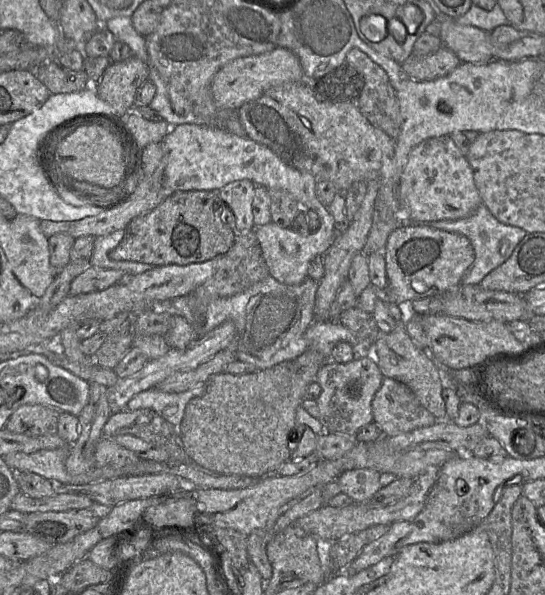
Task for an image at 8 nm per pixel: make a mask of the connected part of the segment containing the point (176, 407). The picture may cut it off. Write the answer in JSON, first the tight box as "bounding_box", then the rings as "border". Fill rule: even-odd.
{"bounding_box":[125,385,205,433],"border":[[[198,385],[182,393],[165,393],[154,388],[137,394],[130,400],[125,410],[130,412],[154,411],[179,433],[188,403],[203,396],[205,391],[205,385]]]}

